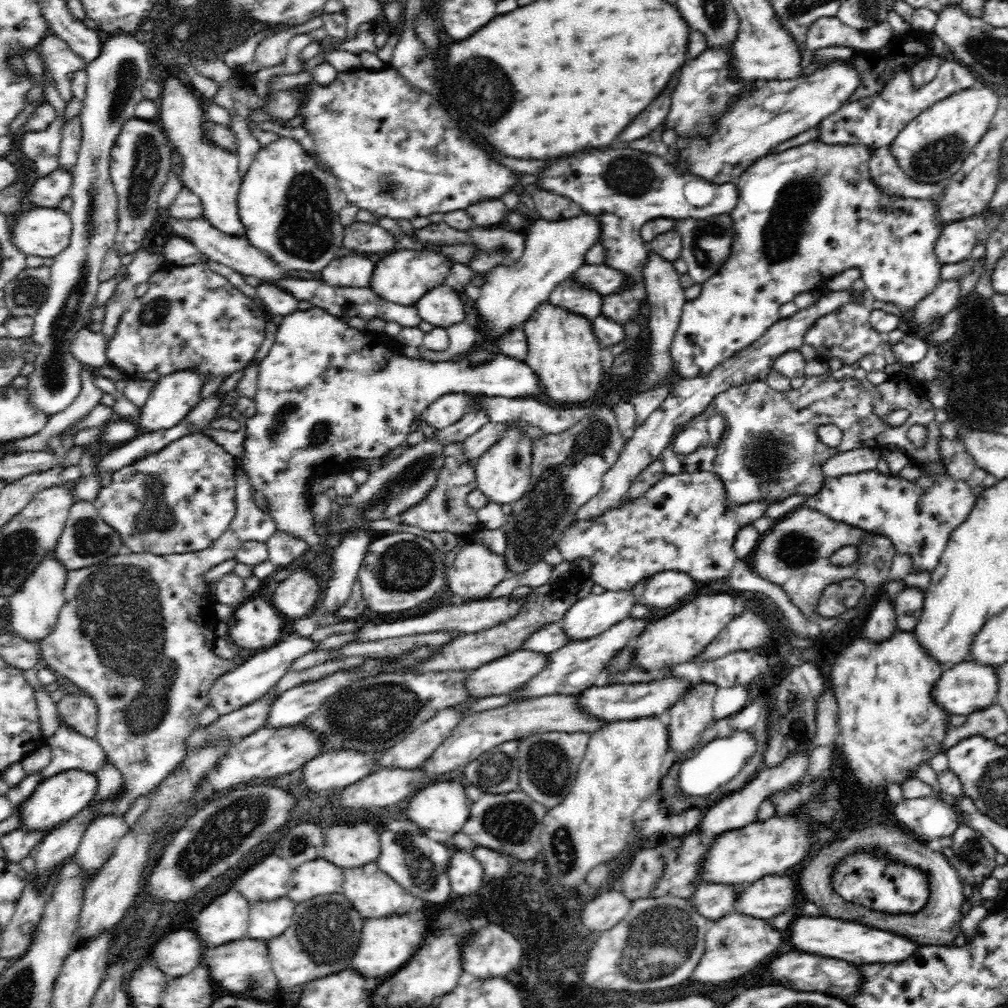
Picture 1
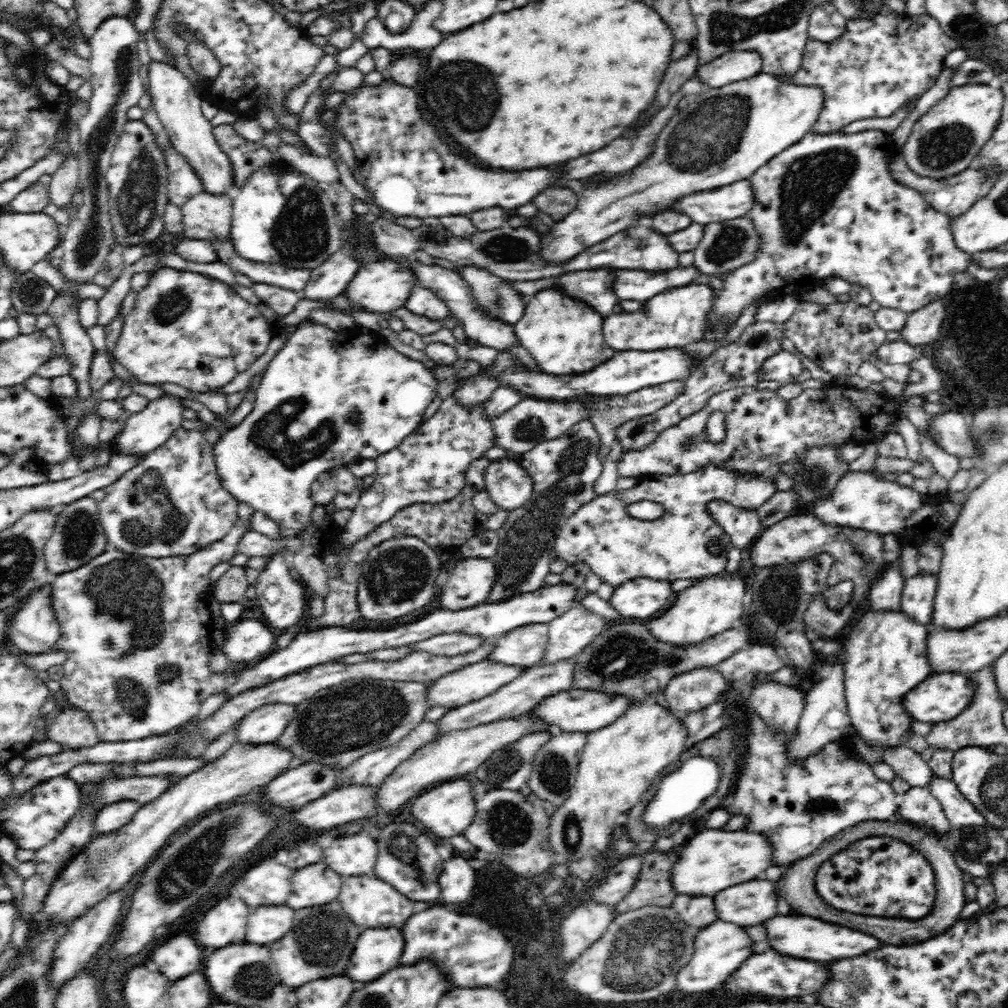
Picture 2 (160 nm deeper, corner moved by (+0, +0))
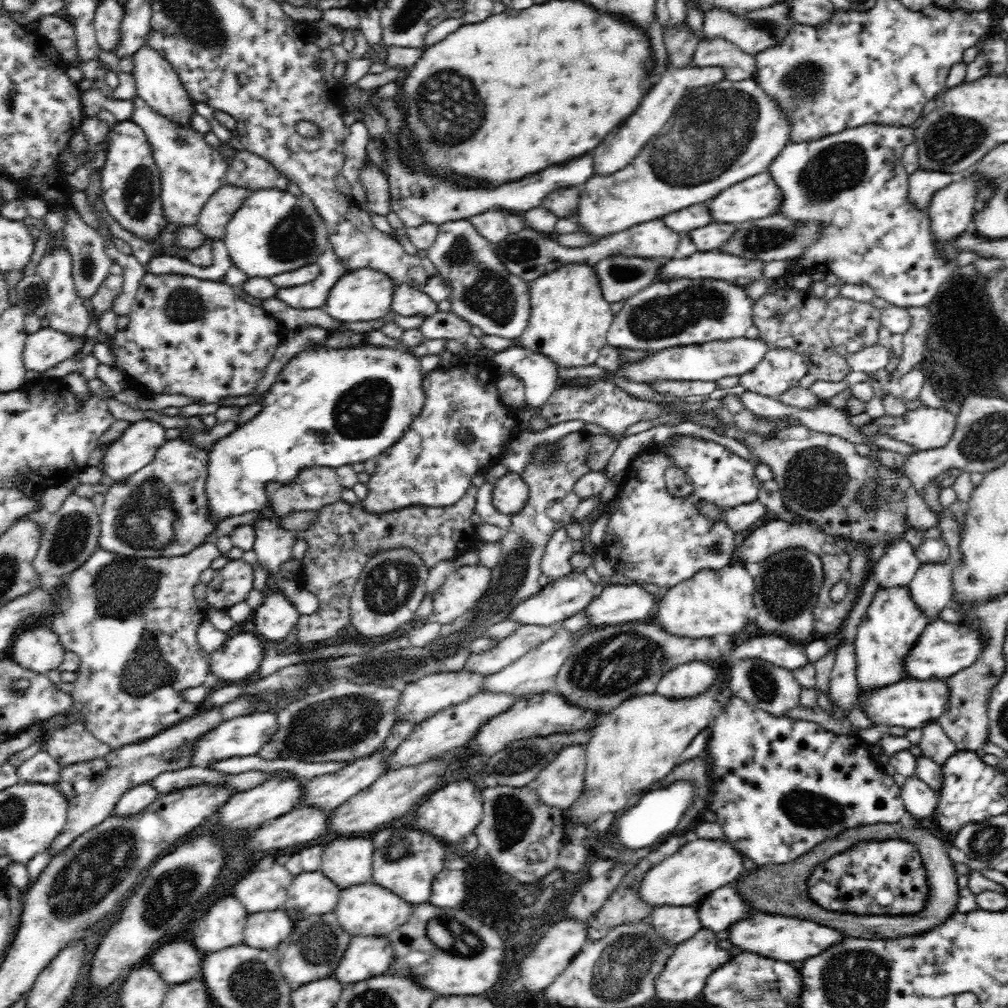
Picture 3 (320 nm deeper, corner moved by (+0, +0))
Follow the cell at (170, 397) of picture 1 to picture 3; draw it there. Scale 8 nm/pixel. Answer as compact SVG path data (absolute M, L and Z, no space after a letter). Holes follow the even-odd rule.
M154 420L132 423L120 438L108 444L103 458L104 475L118 484L150 465L165 444L164 431L165 428Z

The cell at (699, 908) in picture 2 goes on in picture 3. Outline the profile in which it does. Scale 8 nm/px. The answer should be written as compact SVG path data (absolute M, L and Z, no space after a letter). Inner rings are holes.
M659 906L648 916L649 926L662 941L677 947L701 930L701 922L694 906Z

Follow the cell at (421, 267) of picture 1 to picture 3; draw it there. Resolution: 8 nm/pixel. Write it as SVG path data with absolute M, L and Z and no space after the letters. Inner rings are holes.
M370 267L347 272L338 278L338 282L330 288L328 298L324 302L324 309L332 319L344 324L376 320L391 312L390 304L392 304L392 290L394 288L392 279Z

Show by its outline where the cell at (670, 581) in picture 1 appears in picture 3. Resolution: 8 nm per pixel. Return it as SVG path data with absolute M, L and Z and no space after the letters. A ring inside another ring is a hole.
M636 583L630 586L608 586L584 608L586 624L619 625L653 618L657 604L652 593Z

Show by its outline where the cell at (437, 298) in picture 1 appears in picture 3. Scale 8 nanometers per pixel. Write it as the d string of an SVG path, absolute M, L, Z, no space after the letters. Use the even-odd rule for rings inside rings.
M400 283L392 290L392 314L402 316L432 316L438 308L435 300L426 293L410 286L409 283Z

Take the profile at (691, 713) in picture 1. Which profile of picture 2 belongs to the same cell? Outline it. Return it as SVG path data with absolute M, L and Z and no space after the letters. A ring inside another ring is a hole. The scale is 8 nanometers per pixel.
M702 667L672 677L662 692L669 708L684 715L714 704L718 694L730 688L729 682L716 668Z

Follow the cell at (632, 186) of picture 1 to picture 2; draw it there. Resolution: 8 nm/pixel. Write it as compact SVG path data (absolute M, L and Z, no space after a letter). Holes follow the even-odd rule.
M750 179L681 198L672 210L687 214L692 222L707 225L748 216L757 205Z

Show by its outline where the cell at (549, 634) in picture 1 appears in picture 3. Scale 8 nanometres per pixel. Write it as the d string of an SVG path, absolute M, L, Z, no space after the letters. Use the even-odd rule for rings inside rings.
M522 625L508 637L503 638L499 645L492 650L488 649L480 654L471 653L462 671L478 673L482 676L498 672L504 666L508 666L510 662L514 662L518 656L522 656L550 640L554 636L555 630L556 627L552 625L548 627Z

